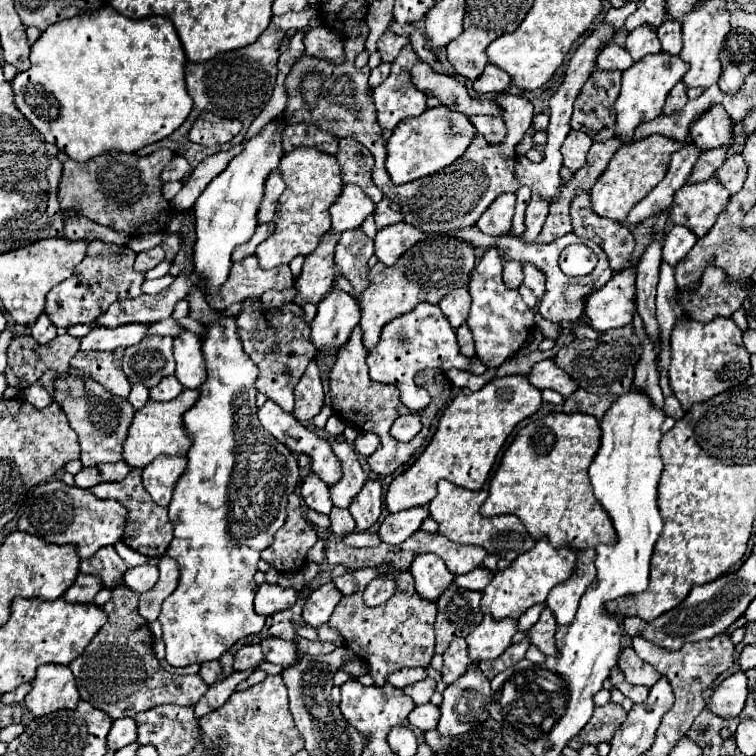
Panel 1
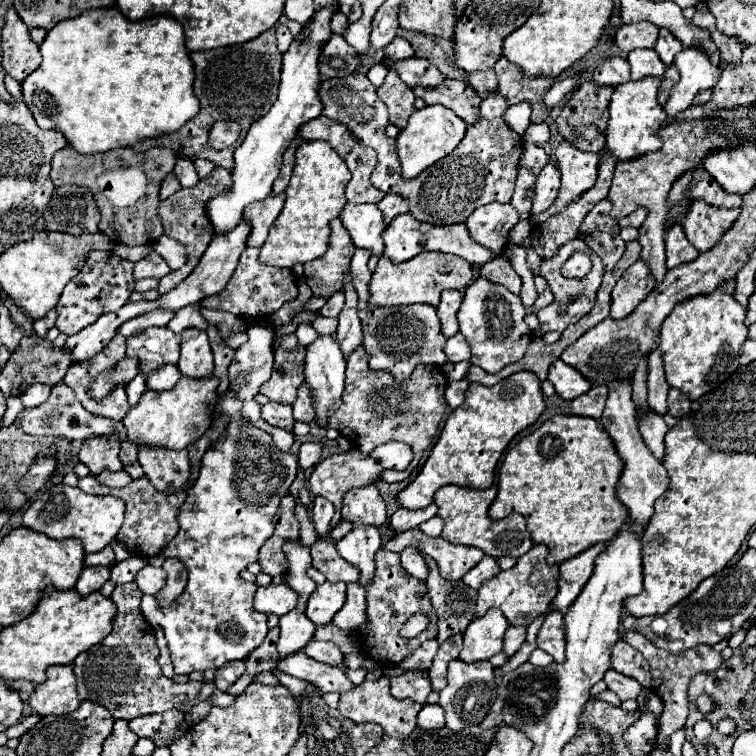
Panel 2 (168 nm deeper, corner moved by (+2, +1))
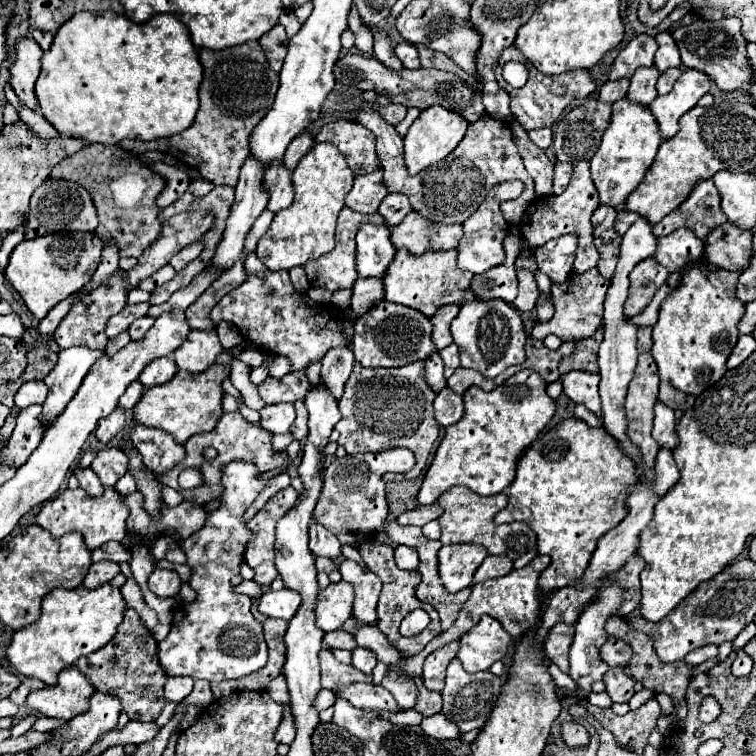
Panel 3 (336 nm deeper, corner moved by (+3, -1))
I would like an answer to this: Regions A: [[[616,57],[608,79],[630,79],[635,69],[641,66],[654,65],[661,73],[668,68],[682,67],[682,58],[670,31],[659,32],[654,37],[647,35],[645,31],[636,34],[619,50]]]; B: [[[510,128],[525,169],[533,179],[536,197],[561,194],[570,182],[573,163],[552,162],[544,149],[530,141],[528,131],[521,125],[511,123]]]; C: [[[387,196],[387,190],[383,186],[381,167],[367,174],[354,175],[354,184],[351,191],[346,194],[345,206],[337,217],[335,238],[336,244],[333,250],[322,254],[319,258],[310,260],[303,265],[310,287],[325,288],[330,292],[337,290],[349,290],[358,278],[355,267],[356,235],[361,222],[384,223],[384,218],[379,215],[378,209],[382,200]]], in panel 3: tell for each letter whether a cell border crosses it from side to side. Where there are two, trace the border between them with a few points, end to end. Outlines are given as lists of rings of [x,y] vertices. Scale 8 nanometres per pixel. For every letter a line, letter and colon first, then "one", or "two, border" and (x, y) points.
A: two, border (654, 37), (657, 44), (653, 59), (654, 64)
B: two, border (554, 162), (552, 178), (551, 193)
C: two, border (345, 205), (364, 214), (377, 212)

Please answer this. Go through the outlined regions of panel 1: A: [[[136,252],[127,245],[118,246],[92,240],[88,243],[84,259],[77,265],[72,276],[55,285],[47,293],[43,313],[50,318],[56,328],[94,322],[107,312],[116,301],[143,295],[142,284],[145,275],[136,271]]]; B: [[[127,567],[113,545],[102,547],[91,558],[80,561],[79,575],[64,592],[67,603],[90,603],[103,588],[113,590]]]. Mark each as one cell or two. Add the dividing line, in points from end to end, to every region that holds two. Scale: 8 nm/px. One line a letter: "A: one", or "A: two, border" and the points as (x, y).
A: one
B: two, border (79, 574), (95, 574), (100, 578), (103, 586)

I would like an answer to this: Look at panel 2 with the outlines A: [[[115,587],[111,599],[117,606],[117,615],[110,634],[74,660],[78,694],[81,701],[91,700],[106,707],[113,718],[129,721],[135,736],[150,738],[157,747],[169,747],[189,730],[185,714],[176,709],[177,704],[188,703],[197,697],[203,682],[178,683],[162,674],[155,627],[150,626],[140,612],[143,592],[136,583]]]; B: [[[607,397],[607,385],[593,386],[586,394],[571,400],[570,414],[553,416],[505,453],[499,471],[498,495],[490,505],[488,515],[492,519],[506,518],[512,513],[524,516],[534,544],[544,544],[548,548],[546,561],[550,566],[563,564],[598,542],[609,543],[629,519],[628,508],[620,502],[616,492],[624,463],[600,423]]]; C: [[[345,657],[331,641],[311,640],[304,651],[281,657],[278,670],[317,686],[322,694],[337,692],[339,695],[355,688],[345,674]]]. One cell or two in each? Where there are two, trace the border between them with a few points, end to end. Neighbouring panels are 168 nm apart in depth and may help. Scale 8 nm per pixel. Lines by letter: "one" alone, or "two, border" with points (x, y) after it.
A: two, border (175, 709), (170, 708), (166, 711), (140, 715), (137, 718), (128, 720)
B: two, border (570, 413), (592, 417), (599, 421)
C: two, border (302, 651), (313, 659), (344, 669)

